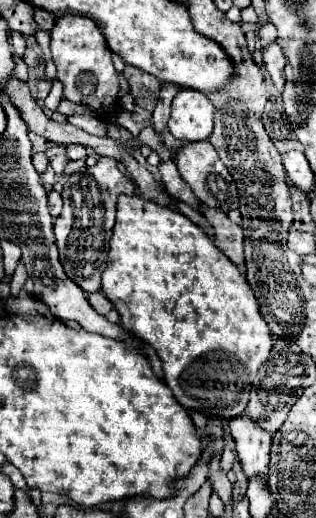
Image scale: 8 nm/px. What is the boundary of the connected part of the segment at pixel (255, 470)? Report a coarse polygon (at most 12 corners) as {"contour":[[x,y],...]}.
{"contour":[[250,418],[230,420],[246,478],[268,480],[272,438]]}

